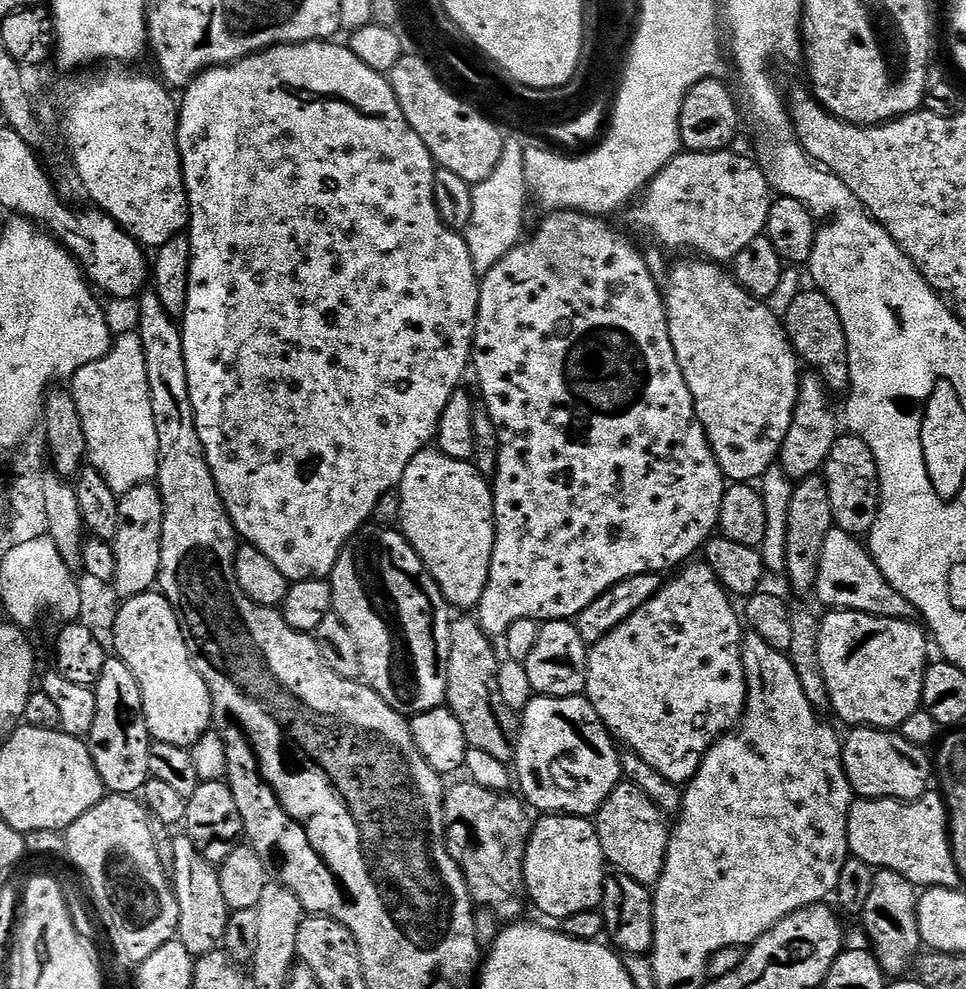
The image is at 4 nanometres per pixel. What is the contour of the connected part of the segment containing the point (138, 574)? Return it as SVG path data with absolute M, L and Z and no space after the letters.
M155 483L134 486L134 490L119 497L117 536L110 542L114 554L114 578L110 583L121 601L157 587L162 562L163 521L164 503Z

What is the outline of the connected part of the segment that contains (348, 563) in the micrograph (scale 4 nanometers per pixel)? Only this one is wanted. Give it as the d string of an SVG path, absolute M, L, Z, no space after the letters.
M365 527L340 552L330 577L332 607L358 642L363 679L406 717L441 707L448 698L453 617L438 582L396 528Z

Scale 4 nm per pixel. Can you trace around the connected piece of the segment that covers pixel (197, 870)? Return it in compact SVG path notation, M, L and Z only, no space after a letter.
M180 834L175 839L175 865L170 879L178 902L176 934L182 946L190 950L193 958L199 958L217 951L223 945L230 909L226 898L222 895L222 882L217 865L206 862L206 858L198 854L198 846L190 842L188 835Z

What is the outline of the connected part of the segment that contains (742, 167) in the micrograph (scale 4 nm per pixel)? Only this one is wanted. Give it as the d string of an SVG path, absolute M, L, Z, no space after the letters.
M725 150L723 152L689 152L681 151L675 158L662 169L659 174L648 183L642 195L627 209L628 216L644 232L652 232L652 236L664 248L693 248L697 257L713 262L731 262L738 254L742 254L745 246L750 246L754 238L765 235L764 227L768 221L768 211L772 205L773 197L770 195L770 185L764 176L764 170L755 159L747 160L744 156L739 156L736 150Z

